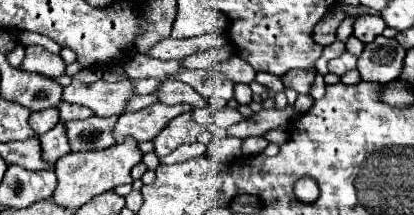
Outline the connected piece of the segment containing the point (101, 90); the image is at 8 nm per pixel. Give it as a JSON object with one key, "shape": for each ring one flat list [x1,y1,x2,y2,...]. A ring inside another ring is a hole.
{"shape":[[74,80,70,86,62,90,62,100,88,106,96,116,112,116,122,114,126,102,134,96,132,82,116,82,108,84,104,80,98,80,94,84,82,84]]}

